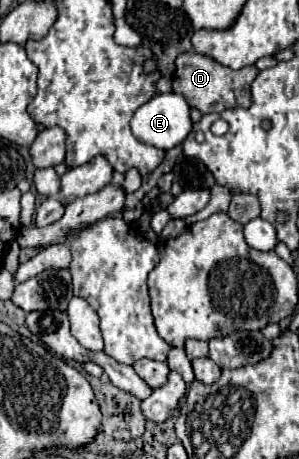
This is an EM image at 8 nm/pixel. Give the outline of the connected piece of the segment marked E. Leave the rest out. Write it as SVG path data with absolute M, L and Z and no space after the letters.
M169 92L169 94L157 94L147 104L143 104L133 120L131 128L133 134L155 148L169 150L177 144L181 144L193 122L189 116L189 104L181 94Z

